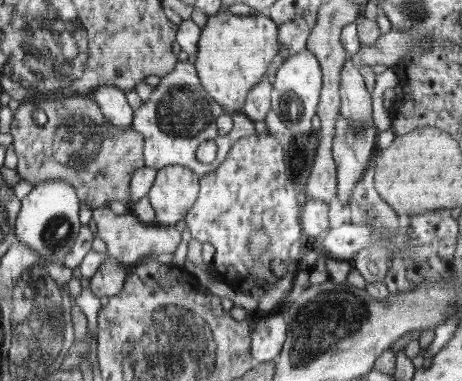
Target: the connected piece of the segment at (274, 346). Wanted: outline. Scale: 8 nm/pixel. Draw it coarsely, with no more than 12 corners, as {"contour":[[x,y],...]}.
{"contour":[[276,311],[255,320],[251,355],[270,362],[286,340],[284,316]]}

